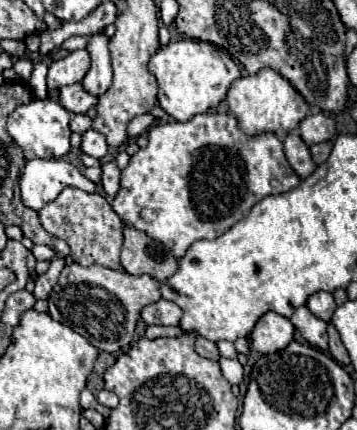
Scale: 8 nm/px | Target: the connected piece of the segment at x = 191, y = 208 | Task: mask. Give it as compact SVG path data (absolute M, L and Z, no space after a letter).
M205 112L197 114L187 122L165 122L155 124L149 130L149 144L139 148L129 166L121 172L121 188L113 198L111 206L119 214L119 218L147 236L163 242L175 258L181 258L187 248L201 238L213 240L227 232L235 222L239 222L253 204L263 200L269 194L283 194L293 190L301 178L287 166L287 158L283 154L283 142L271 134L263 132L259 136L245 136L239 130L237 118L223 112Z

